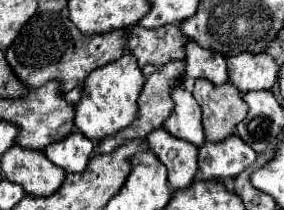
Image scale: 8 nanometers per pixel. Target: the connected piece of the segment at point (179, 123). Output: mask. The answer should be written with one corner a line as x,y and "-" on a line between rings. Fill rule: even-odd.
177,88
173,90
173,100
175,100
175,110
165,120
163,128
179,140
201,146
205,142
205,136
201,128
201,110
195,104
193,94
187,92
185,88

